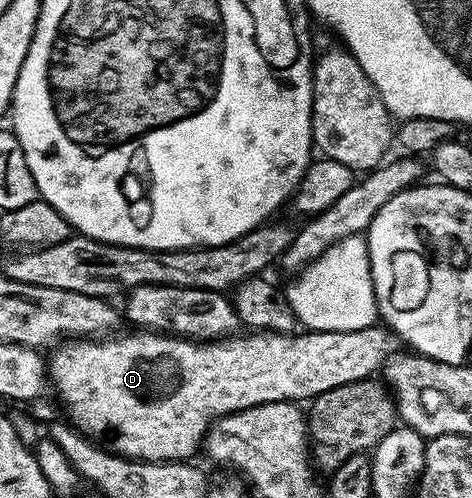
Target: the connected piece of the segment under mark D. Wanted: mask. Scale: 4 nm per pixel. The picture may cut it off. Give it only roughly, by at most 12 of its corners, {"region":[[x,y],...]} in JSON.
{"region":[[390,328],[70,339],[83,437],[185,462],[219,417],[373,378]]}

